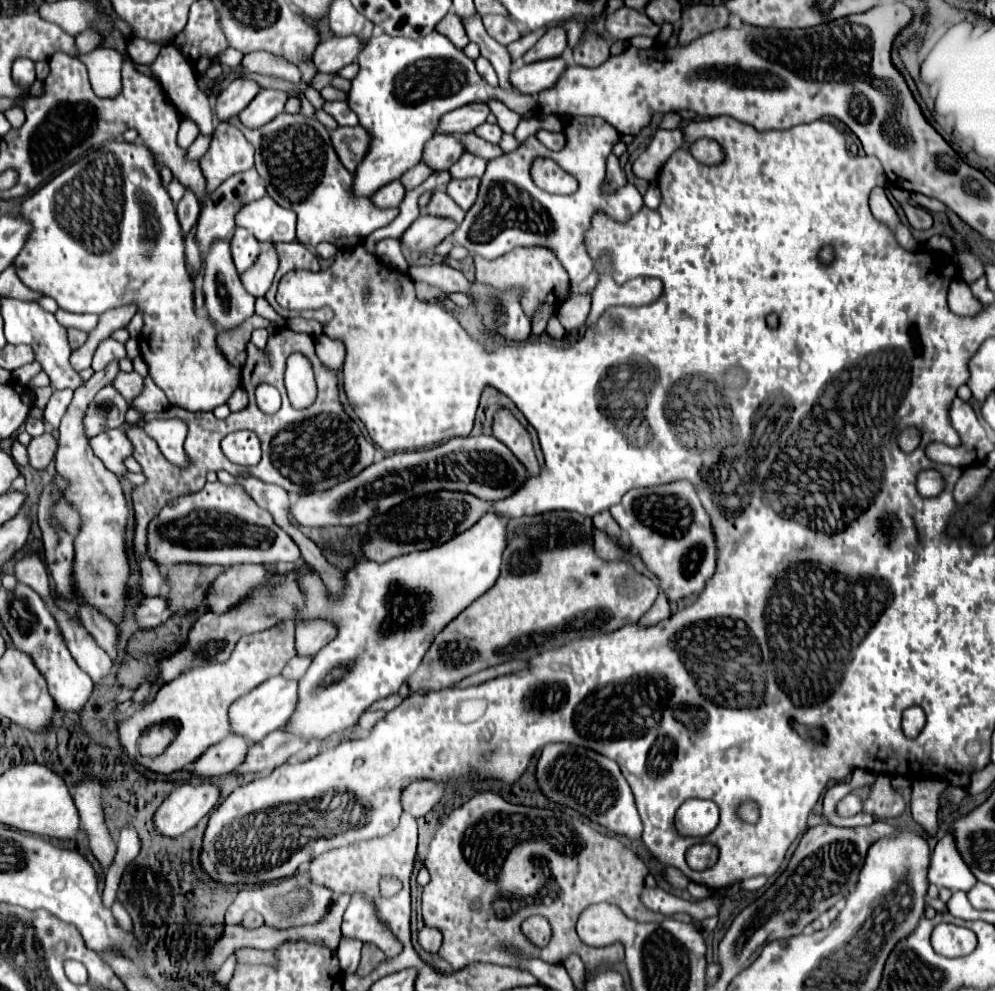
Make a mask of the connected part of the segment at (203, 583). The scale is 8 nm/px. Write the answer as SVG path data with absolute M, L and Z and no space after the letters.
M180 563L168 569L168 585L170 591L166 593L168 597L168 609L176 613L180 607L188 609L198 609L202 599L206 599L206 593L216 577L210 575L220 575L224 573L224 567L200 567L200 565L190 565L190 563Z

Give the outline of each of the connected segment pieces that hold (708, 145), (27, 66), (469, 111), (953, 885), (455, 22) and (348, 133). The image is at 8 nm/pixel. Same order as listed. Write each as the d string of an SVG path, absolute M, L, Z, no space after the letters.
M698 139L692 145L688 145L688 149L700 163L706 163L706 165L708 163L714 165L722 157L720 145L716 145L716 141L712 141L712 139Z
M16 59L14 69L12 69L12 77L16 77L16 81L20 81L20 85L32 85L36 81L34 63L28 59Z
M486 103L464 105L464 107L454 109L452 113L444 115L444 121L440 123L438 133L456 133L456 135L470 133L478 125L482 125L488 115L490 115L490 107Z
M944 835L936 843L930 857L928 881L950 891L970 891L976 885L976 877L972 877L960 853L956 853L956 845L952 845L952 835Z
M450 11L450 13L436 25L436 31L444 33L444 35L446 35L456 47L460 47L460 49L464 49L464 47L470 43L468 35L464 33L464 27L462 27L460 17L454 15L452 11Z
M338 127L334 131L330 131L332 137L332 145L342 161L342 165L354 173L356 167L362 163L362 159L368 153L368 145L372 143L372 135L362 127Z

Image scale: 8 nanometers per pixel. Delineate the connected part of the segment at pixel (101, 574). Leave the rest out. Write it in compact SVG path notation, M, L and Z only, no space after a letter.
M114 361L108 369L98 371L74 391L74 399L62 417L60 423L60 449L56 453L56 471L70 481L66 491L66 499L80 511L84 517L84 529L74 539L74 563L72 563L72 579L76 601L66 601L56 597L56 605L68 613L68 617L76 623L82 623L78 615L80 605L88 605L102 615L106 615L114 625L124 621L126 609L126 583L130 579L130 561L126 553L126 529L128 529L128 503L120 485L120 479L114 473L108 473L102 461L92 453L88 445L88 435L84 429L84 415L96 393L114 381L118 375L118 363Z

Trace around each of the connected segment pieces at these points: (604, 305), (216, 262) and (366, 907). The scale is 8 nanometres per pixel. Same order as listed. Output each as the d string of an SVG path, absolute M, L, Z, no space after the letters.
M608 261L600 263L600 283L592 293L592 309L586 319L586 325L594 325L600 315L614 305L648 305L662 293L662 283L652 277L640 277L616 285L610 277Z
M216 241L216 245L210 249L210 255L204 263L204 297L206 297L206 309L208 317L216 325L218 331L232 331L240 327L248 317L254 315L254 297L246 293L246 289L240 283L240 277L232 265L230 257L230 243L228 241Z
M364 893L352 895L352 901L344 913L342 933L348 933L348 937L356 937L364 943L374 943L388 959L398 957L402 951L402 943L392 933L388 923L378 915L372 899Z

